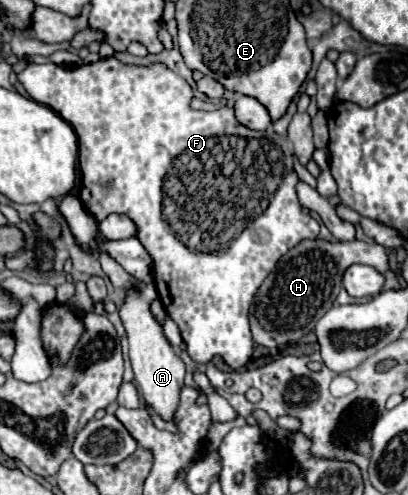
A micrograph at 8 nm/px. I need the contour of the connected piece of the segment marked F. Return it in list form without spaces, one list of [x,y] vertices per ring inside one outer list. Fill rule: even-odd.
[[[114,56],[98,60],[94,64],[82,64],[82,66],[74,66],[74,68],[62,68],[56,64],[30,64],[26,70],[22,70],[18,74],[18,82],[26,88],[26,92],[32,100],[52,108],[54,112],[58,112],[60,118],[64,118],[74,128],[74,132],[78,136],[78,150],[80,150],[78,162],[80,162],[80,172],[82,172],[82,186],[80,186],[78,194],[80,194],[84,208],[96,220],[104,220],[108,212],[120,212],[120,214],[126,214],[136,224],[136,228],[138,228],[136,238],[142,242],[142,246],[146,248],[146,252],[150,254],[150,258],[154,262],[154,284],[156,284],[158,296],[160,296],[168,316],[180,328],[188,356],[196,364],[206,364],[214,356],[220,356],[234,370],[246,366],[248,360],[252,358],[252,350],[254,350],[254,340],[250,334],[249,324],[250,302],[252,302],[256,290],[260,288],[260,282],[266,278],[266,274],[272,270],[272,266],[276,266],[276,262],[292,246],[296,246],[300,240],[316,238],[320,232],[320,224],[316,222],[316,218],[302,214],[302,206],[300,206],[296,190],[294,190],[298,176],[292,166],[292,152],[288,148],[288,140],[280,138],[272,130],[256,132],[256,130],[248,130],[246,126],[240,126],[236,122],[234,110],[230,106],[222,106],[212,112],[192,110],[190,108],[190,100],[192,100],[190,86],[186,84],[184,78],[180,78],[172,70],[164,68],[162,64],[156,64],[152,68],[124,66]]]

